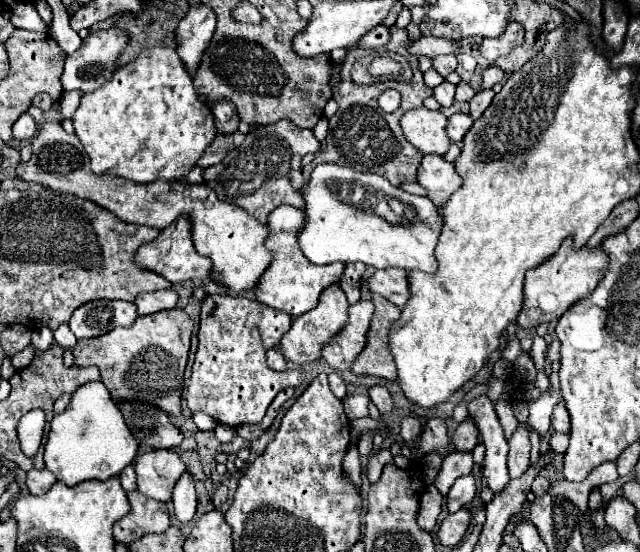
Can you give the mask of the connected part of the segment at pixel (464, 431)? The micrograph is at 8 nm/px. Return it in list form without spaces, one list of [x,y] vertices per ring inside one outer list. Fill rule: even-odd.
[[[466,418],[454,432],[452,440],[456,444],[456,450],[464,450],[464,452],[472,452],[474,446],[478,444],[478,436],[480,436],[480,428],[476,426],[476,422],[472,418]]]

